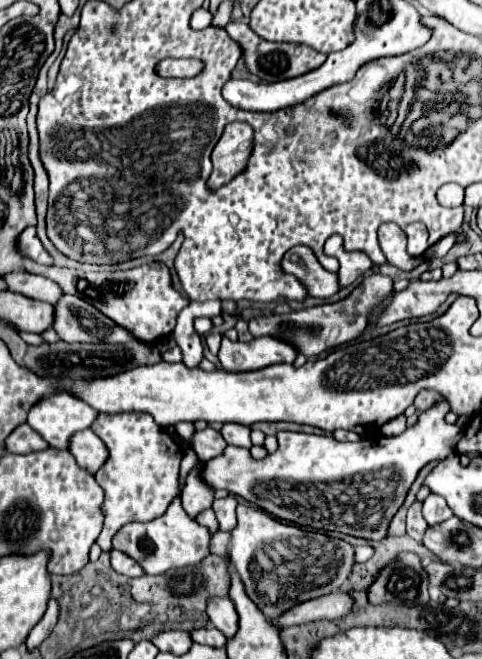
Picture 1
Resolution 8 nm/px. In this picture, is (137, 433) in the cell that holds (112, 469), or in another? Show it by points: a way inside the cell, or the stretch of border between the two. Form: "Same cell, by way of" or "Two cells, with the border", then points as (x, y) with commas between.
Same cell, by way of (115, 473)

